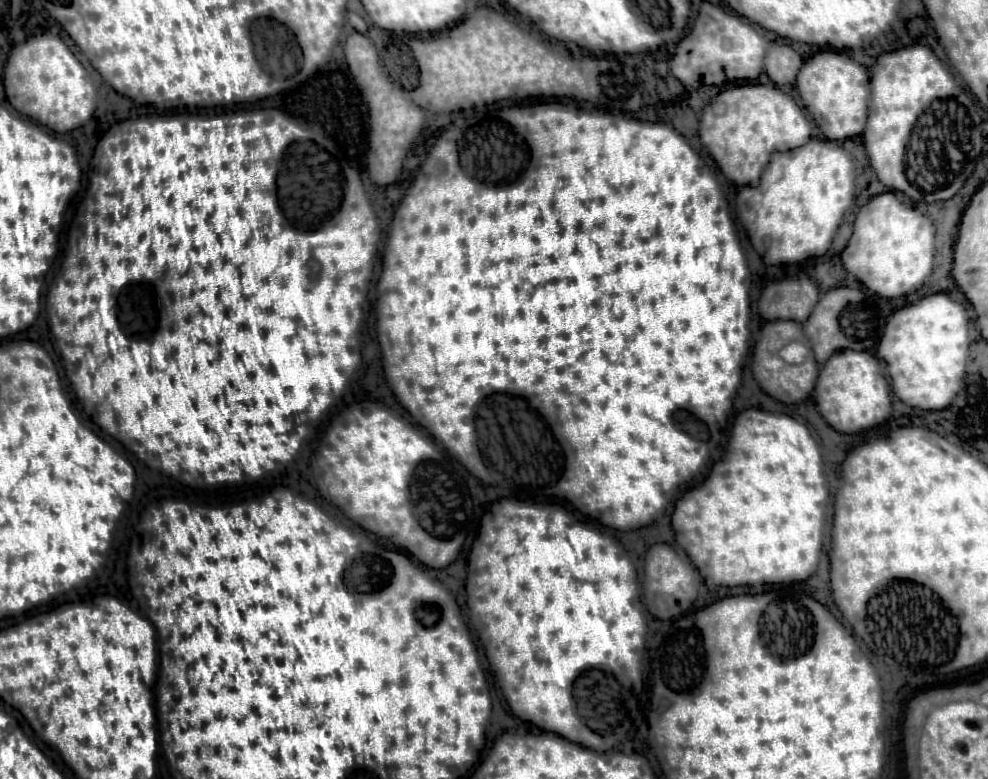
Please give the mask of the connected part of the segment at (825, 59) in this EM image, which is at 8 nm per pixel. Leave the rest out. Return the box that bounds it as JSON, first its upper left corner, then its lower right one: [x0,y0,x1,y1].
[796,51,870,141]

